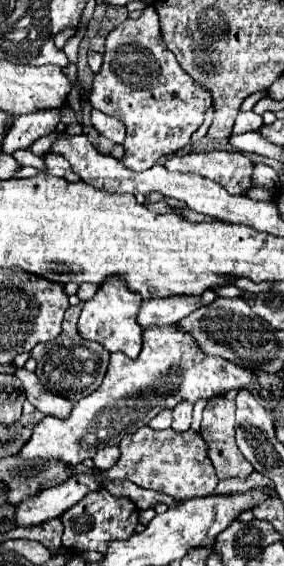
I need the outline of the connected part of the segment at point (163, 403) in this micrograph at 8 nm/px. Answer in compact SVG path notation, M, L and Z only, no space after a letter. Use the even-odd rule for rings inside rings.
M152 325L144 331L142 351L136 359L128 359L124 353L112 353L102 385L76 403L70 419L44 417L44 421L34 427L30 441L18 457L60 459L68 465L78 465L82 459L94 457L98 449L118 445L124 435L138 431L160 411L174 409L180 401L196 403L198 399L216 395L216 391L246 389L252 381L256 381L252 371L222 357L204 355L194 337L178 325Z

